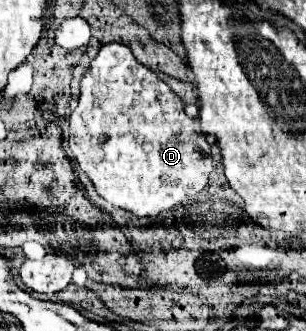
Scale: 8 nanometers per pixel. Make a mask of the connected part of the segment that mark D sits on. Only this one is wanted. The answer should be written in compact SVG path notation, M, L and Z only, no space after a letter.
M105 44L101 46L99 54L91 60L91 66L87 70L87 74L81 78L81 96L79 96L79 104L77 108L73 110L71 118L69 118L69 148L71 148L71 156L73 160L79 164L79 168L91 178L91 182L95 184L97 192L107 200L111 202L115 208L123 208L127 212L131 212L133 216L137 218L153 218L193 196L197 196L205 186L207 186L207 178L209 178L209 172L213 168L211 164L211 150L209 150L209 144L205 140L205 134L199 132L199 122L195 118L189 118L185 112L183 112L183 102L179 100L179 96L147 66L143 66L133 54L131 50L125 46L125 44Z

